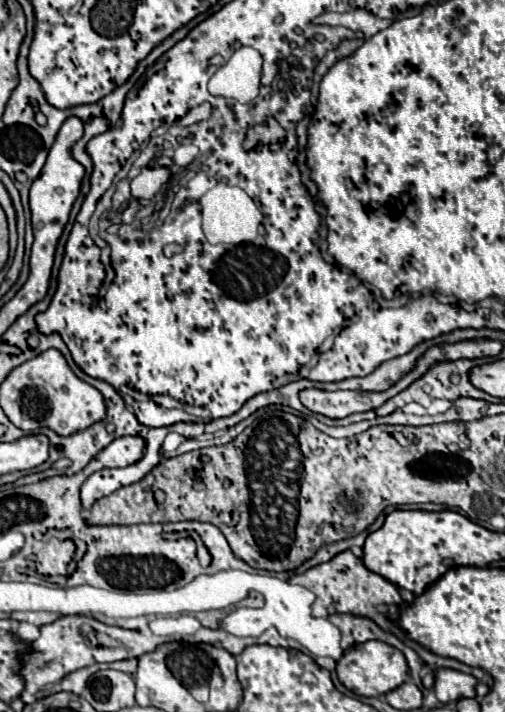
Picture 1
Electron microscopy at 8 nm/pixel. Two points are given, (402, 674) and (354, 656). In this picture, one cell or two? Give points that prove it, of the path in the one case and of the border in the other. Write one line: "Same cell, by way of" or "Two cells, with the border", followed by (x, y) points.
Same cell, by way of (386, 663)

